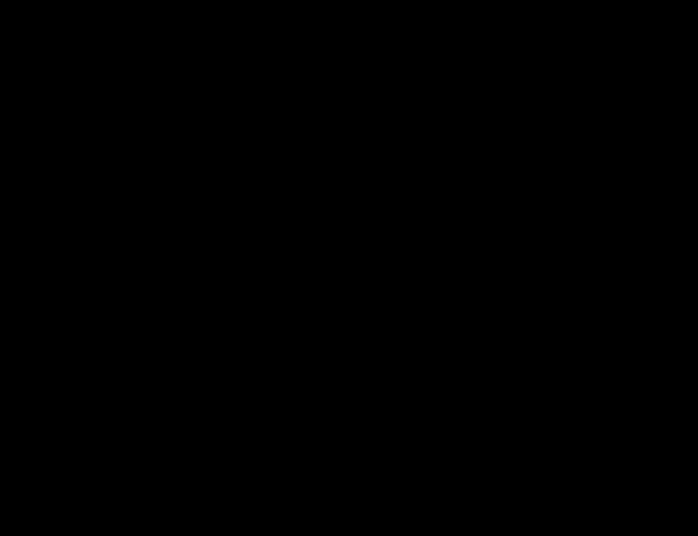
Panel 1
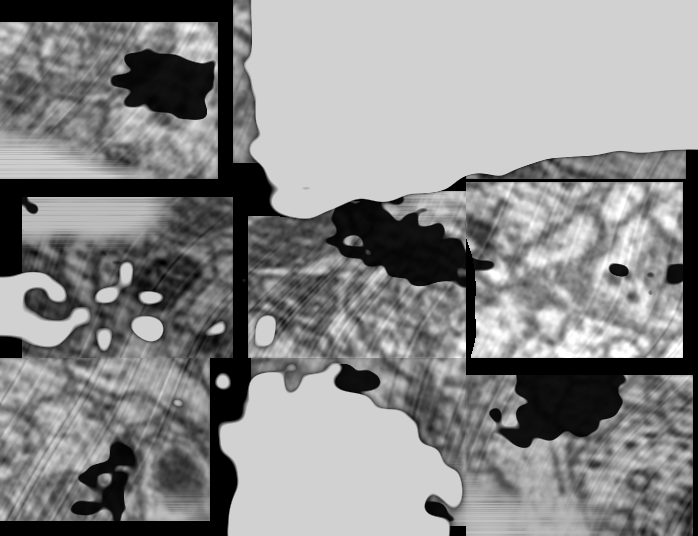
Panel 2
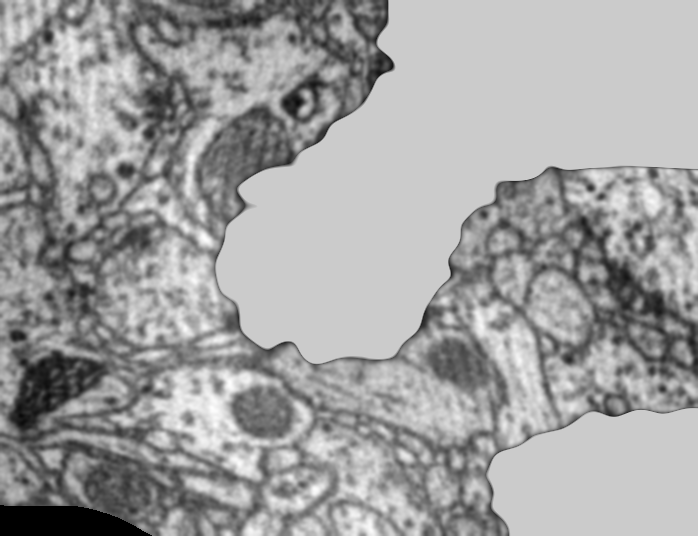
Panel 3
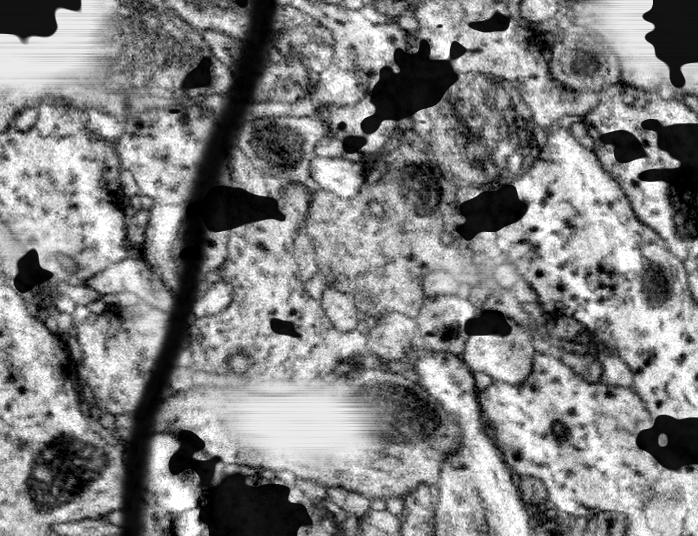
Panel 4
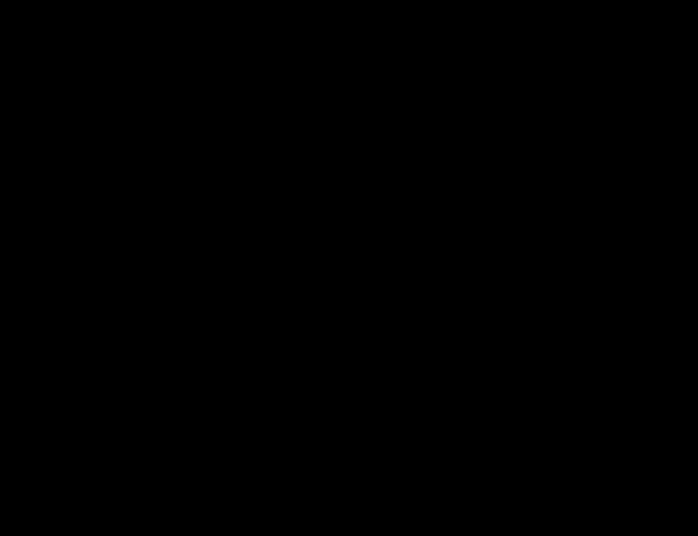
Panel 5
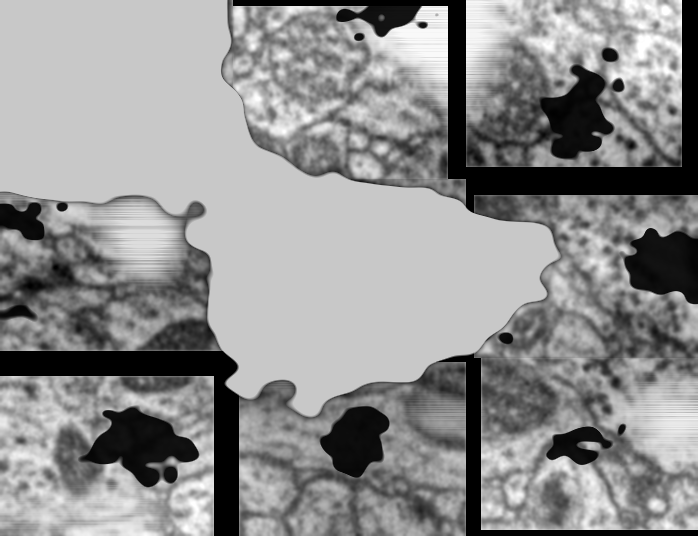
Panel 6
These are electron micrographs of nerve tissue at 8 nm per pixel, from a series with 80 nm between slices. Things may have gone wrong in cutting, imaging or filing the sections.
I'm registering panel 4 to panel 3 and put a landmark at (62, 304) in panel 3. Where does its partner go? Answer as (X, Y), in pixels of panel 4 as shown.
(50, 380)

